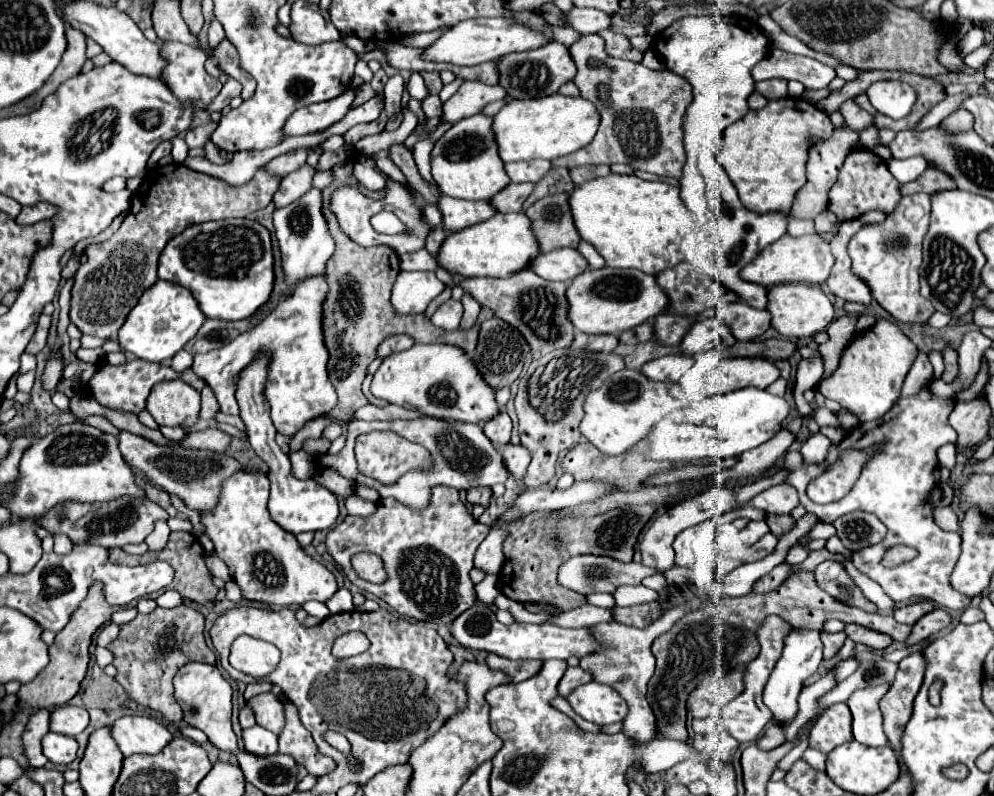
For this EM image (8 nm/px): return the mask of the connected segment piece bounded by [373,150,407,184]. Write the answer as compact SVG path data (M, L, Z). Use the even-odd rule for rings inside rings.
M383 150L374 155L374 161L376 165L393 180L398 181L401 184L407 184L407 180L401 170L395 166L393 161L389 157L388 150Z

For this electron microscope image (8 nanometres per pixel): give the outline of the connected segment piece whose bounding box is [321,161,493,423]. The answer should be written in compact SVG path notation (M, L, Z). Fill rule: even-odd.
M345 161L345 163L333 167L331 171L333 171L333 181L331 181L329 187L325 187L325 189L321 191L321 193L323 193L323 213L325 213L325 219L327 219L327 225L329 225L329 233L331 233L331 237L335 239L335 253L333 253L333 257L331 257L329 263L327 263L327 275L325 275L327 285L329 285L329 295L327 295L325 307L323 307L323 331L325 331L325 343L327 343L329 355L331 355L327 371L329 371L329 379L331 379L333 387L335 387L335 391L337 391L337 395L339 395L339 403L337 403L337 407L335 407L331 413L327 413L327 417L337 419L337 421L343 421L343 423L349 423L349 421L353 421L353 413L355 413L359 407L369 405L367 397L365 397L363 391L361 391L361 383L363 383L363 379L365 379L365 375L367 375L367 365L375 359L375 349L377 349L377 345L379 345L385 337L391 337L391 335L397 335L397 333L407 333L407 335L411 335L417 343L445 343L445 345L457 345L459 349L463 349L463 351L467 351L467 353L471 355L471 353L475 351L475 345L477 345L477 335L479 335L479 325L481 325L481 321L493 317L493 313L483 307L483 309L481 309L481 315L479 315L479 323L477 323L473 329L469 329L469 331L461 331L461 329L457 329L457 331L441 331L439 327L433 327L431 321L427 321L427 319L425 319L425 325L423 325L423 315L407 315L407 317L405 317L405 315L393 313L389 297L391 297L391 287L393 287L393 283L395 283L395 277L397 277L397 273L399 273L399 255L397 255L391 247L387 247L387 245L361 247L361 245L357 245L355 241L351 241L347 235L341 233L341 229L339 229L339 225L337 225L337 219L335 219L335 217L329 213L329 209L327 209L327 201L329 201L331 193L335 191L335 187L349 184L357 185L360 188L361 186L353 177L353 165L351 165L351 161Z

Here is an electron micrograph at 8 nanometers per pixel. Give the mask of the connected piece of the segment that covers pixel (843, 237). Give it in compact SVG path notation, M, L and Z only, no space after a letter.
M861 221L843 223L839 227L837 237L831 241L831 253L835 257L835 265L831 269L831 275L827 279L827 287L833 295L845 299L845 301L857 301L857 303L871 303L871 289L869 285L857 277L851 271L851 259L847 255L847 239L853 237L861 229Z

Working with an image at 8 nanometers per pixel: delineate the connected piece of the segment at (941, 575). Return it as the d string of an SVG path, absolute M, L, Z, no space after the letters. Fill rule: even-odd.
M933 379L921 387L911 397L903 397L895 403L895 407L889 411L889 415L869 421L869 423L859 423L855 429L851 429L843 441L833 443L827 453L827 461L833 461L843 449L847 447L869 447L875 441L885 441L885 449L875 455L865 471L861 471L861 479L857 479L853 491L845 495L845 499L829 505L815 505L813 501L807 499L805 487L809 485L811 479L815 479L821 473L821 463L807 463L801 455L801 451L787 451L783 457L783 467L789 471L785 483L797 489L801 505L807 509L807 513L813 513L819 517L823 523L833 523L837 517L851 513L851 511L867 511L877 515L885 525L887 525L887 537L873 547L865 547L863 551L853 553L853 565L877 581L885 593L901 603L907 599L931 599L935 605L945 607L945 609L967 609L971 605L971 597L959 593L951 585L951 573L953 567L959 559L959 547L961 547L961 537L959 533L949 533L937 527L933 521L933 505L931 505L931 495L935 489L935 477L933 471L939 465L937 461L937 449L945 443L955 443L957 433L949 425L947 417L955 407L955 401L951 397L939 397L935 395L929 385ZM895 545L909 545L917 549L917 557L895 565L895 567L885 567L881 561L887 553L887 549Z

